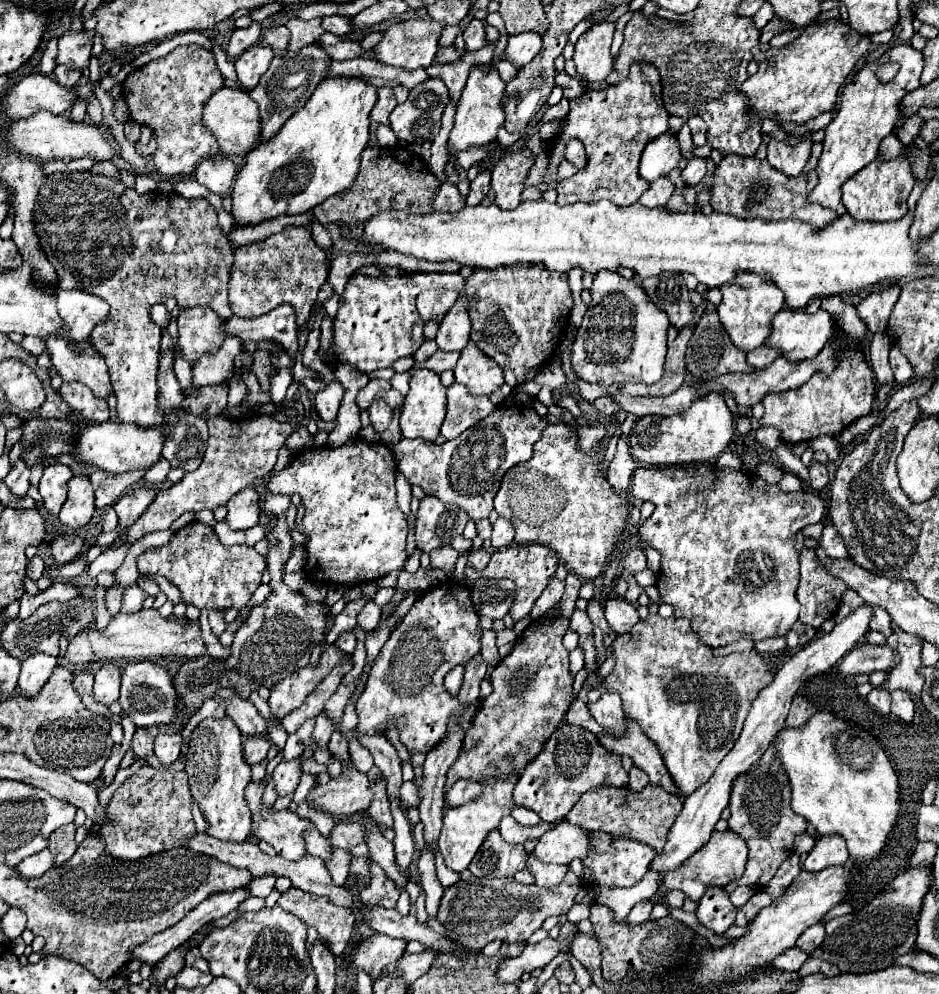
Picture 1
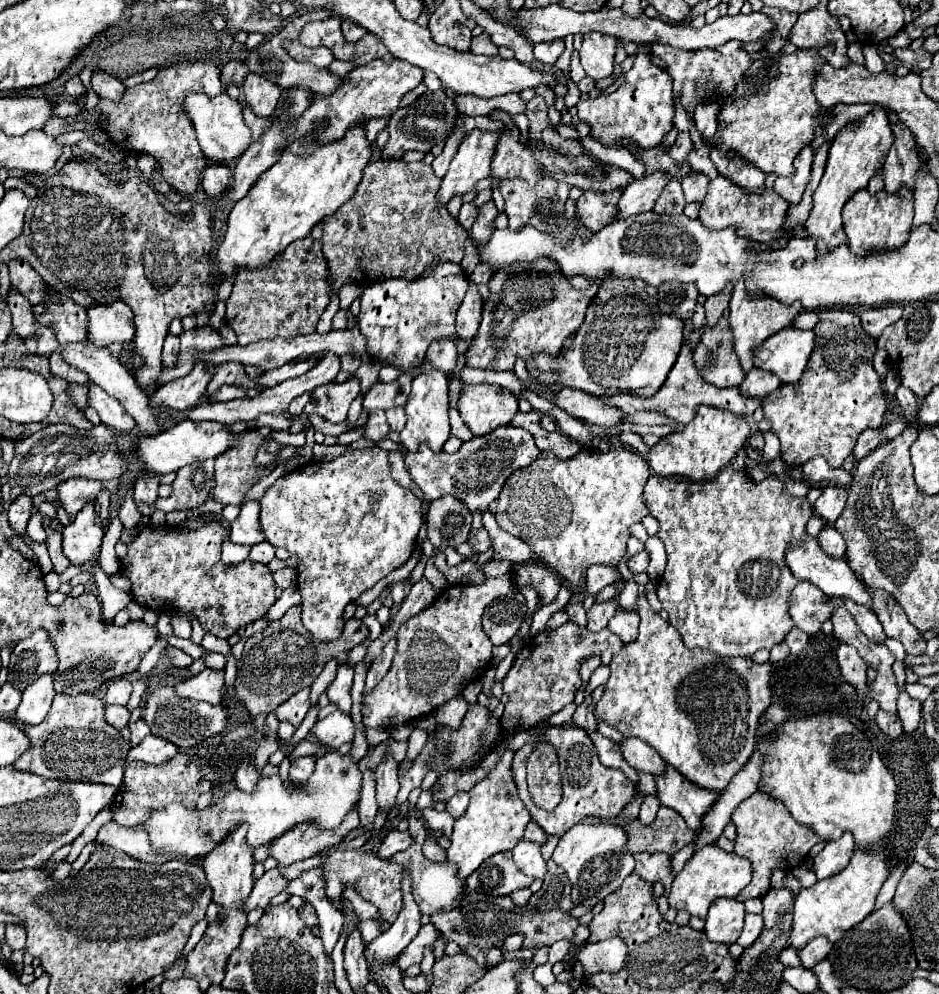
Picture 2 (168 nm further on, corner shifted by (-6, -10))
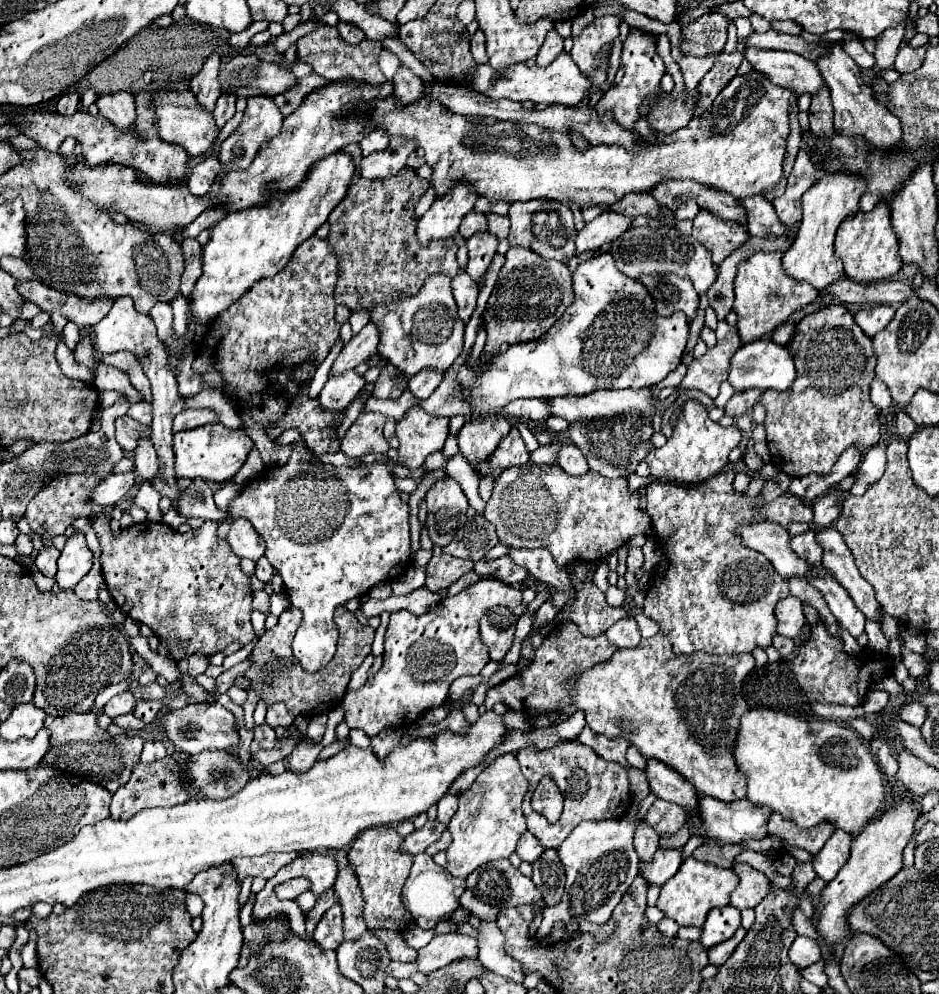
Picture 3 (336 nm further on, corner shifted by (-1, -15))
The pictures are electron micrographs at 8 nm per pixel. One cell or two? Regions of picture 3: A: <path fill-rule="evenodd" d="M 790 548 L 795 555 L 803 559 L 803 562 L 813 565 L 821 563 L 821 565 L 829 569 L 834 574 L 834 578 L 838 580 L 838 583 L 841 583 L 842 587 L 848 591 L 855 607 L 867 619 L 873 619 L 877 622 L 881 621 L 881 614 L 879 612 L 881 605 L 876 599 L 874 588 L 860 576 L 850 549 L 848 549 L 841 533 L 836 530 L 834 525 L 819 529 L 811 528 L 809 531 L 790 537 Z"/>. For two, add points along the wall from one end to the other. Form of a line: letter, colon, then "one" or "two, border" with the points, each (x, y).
A: two, border (815, 529), (814, 538), (820, 547), (821, 562)

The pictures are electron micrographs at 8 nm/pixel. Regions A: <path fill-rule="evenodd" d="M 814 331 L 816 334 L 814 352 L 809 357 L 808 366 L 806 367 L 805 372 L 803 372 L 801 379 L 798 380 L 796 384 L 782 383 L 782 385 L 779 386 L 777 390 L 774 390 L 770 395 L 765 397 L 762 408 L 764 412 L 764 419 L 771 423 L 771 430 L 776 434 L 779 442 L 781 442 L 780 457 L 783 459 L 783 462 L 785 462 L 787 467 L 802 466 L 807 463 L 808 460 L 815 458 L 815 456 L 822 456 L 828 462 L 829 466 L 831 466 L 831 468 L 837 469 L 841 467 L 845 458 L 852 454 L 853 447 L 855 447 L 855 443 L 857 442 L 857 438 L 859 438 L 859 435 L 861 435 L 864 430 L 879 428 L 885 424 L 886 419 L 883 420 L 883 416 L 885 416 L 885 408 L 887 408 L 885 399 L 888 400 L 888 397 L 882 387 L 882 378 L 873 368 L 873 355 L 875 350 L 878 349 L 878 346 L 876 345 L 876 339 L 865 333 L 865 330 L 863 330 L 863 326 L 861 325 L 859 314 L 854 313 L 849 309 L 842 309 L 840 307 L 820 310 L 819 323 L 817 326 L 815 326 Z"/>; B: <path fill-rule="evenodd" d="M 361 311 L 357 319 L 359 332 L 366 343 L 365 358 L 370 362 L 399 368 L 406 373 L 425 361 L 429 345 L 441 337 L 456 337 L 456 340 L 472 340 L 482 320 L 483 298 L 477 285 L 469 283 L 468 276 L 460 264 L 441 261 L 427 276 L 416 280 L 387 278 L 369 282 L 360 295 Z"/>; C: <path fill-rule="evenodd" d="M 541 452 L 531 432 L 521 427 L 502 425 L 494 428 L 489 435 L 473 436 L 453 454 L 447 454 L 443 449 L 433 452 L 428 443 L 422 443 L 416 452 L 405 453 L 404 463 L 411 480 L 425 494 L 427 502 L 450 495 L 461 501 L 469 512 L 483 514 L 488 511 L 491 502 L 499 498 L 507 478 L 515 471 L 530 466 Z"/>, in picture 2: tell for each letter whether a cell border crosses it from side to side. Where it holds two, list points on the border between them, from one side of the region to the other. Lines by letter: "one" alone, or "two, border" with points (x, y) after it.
A: one
B: two, border (470, 283), (456, 311), (454, 320), (456, 336)
C: one

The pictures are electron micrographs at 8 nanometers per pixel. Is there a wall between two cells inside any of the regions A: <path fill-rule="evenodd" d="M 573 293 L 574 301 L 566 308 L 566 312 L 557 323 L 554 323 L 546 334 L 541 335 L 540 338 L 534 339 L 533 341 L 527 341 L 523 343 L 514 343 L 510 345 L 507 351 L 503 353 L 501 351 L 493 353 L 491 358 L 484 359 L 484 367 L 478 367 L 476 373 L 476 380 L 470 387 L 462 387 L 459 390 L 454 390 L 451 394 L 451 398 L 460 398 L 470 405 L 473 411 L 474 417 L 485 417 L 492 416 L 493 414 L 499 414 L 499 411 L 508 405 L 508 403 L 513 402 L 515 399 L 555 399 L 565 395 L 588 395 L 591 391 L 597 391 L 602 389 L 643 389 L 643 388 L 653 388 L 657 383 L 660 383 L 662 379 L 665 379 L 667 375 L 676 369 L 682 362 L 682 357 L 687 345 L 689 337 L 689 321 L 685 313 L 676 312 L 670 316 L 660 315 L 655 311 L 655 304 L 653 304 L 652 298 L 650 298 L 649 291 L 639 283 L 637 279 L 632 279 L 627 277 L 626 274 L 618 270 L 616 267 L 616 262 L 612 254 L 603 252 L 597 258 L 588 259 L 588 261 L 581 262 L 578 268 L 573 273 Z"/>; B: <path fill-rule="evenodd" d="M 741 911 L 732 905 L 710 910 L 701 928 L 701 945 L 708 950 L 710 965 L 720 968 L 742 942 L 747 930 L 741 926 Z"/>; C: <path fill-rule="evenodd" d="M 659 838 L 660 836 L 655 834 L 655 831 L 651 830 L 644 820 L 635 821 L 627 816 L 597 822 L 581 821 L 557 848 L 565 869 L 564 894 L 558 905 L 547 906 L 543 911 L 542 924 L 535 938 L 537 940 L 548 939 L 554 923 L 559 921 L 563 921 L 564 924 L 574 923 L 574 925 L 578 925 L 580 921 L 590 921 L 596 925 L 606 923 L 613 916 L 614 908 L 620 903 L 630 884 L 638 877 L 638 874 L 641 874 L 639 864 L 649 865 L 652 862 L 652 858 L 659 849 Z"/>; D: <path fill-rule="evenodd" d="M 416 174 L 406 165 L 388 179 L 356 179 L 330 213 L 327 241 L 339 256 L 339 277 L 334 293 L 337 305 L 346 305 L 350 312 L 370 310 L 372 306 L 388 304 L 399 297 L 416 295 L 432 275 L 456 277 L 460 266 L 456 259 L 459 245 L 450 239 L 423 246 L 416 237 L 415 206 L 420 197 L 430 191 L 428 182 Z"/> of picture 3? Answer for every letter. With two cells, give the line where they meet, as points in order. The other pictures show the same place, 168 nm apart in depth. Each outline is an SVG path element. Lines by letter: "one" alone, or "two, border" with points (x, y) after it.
A: one
B: two, border (740, 925), (724, 941), (707, 949)
C: two, border (639, 821), (632, 837), (632, 843), (635, 853), (641, 862)
D: one

